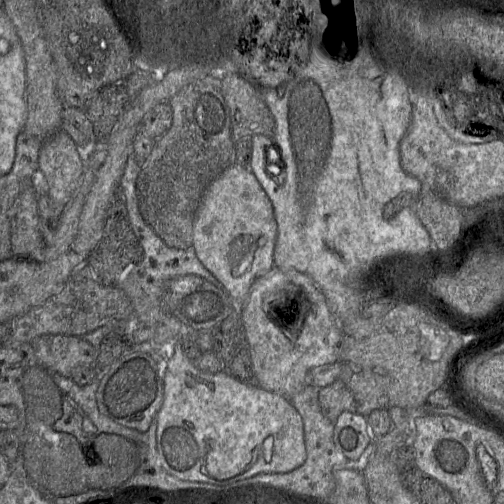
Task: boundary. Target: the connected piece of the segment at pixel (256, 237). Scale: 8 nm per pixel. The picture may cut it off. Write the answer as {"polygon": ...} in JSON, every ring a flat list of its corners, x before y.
{"polygon":[[234,163,205,190,193,220,193,248,204,267,221,283,236,305,243,305,253,282,274,268,277,222,270,199,251,170]]}

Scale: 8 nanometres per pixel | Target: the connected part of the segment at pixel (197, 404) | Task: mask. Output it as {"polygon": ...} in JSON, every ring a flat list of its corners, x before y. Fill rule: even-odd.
{"polygon":[[179,340,173,342,173,354,167,362,163,379,164,397,162,405,156,414,157,431,156,443,159,462,173,476,186,481,205,482,225,486,237,481,251,478,262,473,288,473,303,465,306,459,304,442,304,427,300,414,292,406,290,399,264,390,255,382,242,382,232,376,227,370,208,373,200,370,183,352]]}

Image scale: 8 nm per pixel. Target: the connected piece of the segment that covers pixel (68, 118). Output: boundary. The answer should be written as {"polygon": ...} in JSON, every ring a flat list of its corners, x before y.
{"polygon":[[64,107,61,130,65,131,75,142,81,161,86,163,95,150,96,141,92,123,85,109]]}

